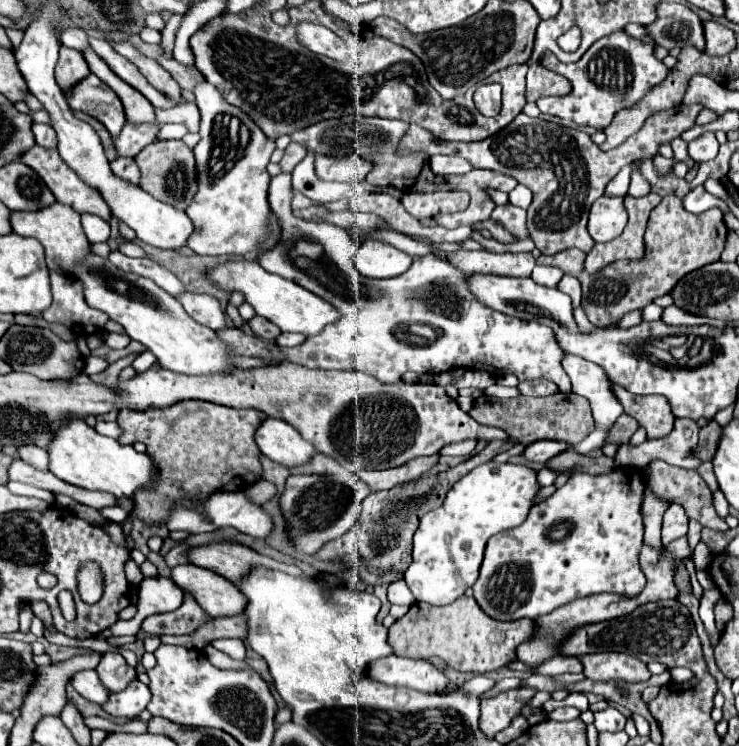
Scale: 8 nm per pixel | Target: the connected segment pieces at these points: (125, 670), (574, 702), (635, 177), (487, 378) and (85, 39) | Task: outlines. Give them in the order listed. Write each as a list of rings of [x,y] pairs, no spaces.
[[[107,652],[101,656],[101,662],[97,664],[97,674],[99,674],[99,680],[101,684],[107,688],[109,694],[115,694],[115,692],[121,692],[125,690],[133,680],[135,680],[135,670],[125,662],[125,658],[121,654],[113,654],[113,652]]]
[[[573,692],[573,694],[569,694],[569,696],[565,698],[565,704],[567,704],[567,706],[575,706],[575,708],[579,708],[579,710],[587,710],[587,696],[581,694],[581,692]]]
[[[633,170],[633,174],[631,174],[631,184],[629,184],[629,192],[627,192],[627,196],[633,196],[633,198],[639,198],[639,196],[645,196],[645,194],[649,194],[651,192],[651,188],[649,188],[649,182],[641,176],[641,172],[639,170]]]
[[[467,370],[461,376],[461,382],[457,382],[457,388],[477,388],[485,392],[491,384],[495,384],[495,378],[485,370]]]
[[[65,26],[59,34],[59,40],[63,46],[69,46],[69,48],[75,48],[75,50],[85,50],[89,48],[89,36],[85,30],[81,28],[75,28],[75,26]]]

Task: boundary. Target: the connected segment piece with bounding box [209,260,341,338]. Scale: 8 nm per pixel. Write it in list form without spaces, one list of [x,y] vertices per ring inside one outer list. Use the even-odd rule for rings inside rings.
[[[227,262],[217,266],[209,276],[219,288],[243,292],[245,300],[255,308],[255,312],[277,324],[283,332],[301,332],[305,338],[311,338],[317,336],[327,324],[333,324],[341,318],[341,312],[335,310],[335,306],[331,306],[327,300],[301,288],[299,284],[293,284],[291,280],[263,270],[257,262]]]

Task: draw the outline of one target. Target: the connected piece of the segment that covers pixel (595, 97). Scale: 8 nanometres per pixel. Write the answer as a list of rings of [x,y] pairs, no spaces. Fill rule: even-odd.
[[[625,32],[609,34],[597,40],[593,46],[589,46],[587,54],[581,56],[579,62],[563,64],[557,58],[553,58],[551,52],[543,52],[539,62],[545,68],[565,76],[573,84],[573,90],[569,96],[541,98],[537,102],[539,110],[543,114],[551,114],[551,116],[571,120],[583,126],[593,126],[599,130],[611,124],[615,112],[619,112],[625,106],[633,106],[637,100],[641,100],[645,92],[651,90],[655,84],[659,84],[669,72],[669,68],[665,68],[661,60],[653,56],[653,46],[647,46],[647,44],[641,44],[639,40],[629,38]]]

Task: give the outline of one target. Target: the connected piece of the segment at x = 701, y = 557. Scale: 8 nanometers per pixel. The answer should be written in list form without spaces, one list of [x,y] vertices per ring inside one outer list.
[[[699,542],[697,544],[697,548],[695,548],[695,552],[693,552],[693,564],[695,564],[695,572],[707,572],[707,568],[709,568],[709,562],[711,562],[711,558],[713,558],[715,554],[703,544],[703,542]]]

